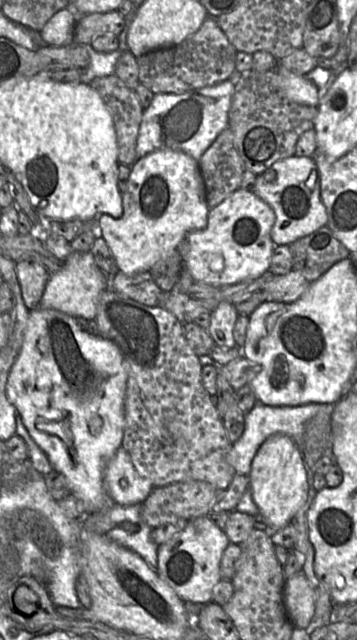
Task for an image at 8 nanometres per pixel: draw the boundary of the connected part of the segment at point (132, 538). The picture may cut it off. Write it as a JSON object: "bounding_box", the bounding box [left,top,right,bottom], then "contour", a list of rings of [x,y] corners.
{"bounding_box":[104,519,159,571],"contour":[[[142,519],[138,523],[118,525],[104,536],[140,555],[149,567],[156,571],[159,546],[151,538],[152,530]]]}

